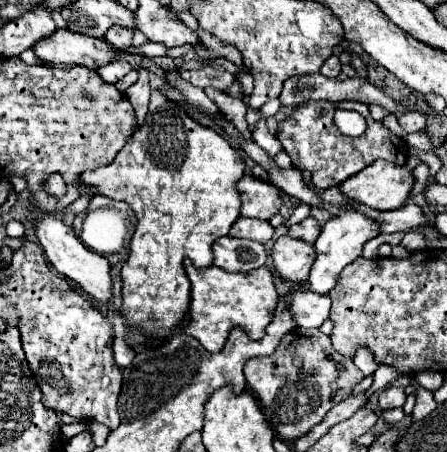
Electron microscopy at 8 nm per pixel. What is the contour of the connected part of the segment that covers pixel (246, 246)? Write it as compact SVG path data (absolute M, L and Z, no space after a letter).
M221 237L213 245L213 255L215 255L213 265L229 273L247 273L265 265L267 261L263 245L249 239Z

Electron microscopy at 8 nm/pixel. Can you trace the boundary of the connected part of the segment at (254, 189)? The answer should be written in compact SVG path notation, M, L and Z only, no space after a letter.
M241 177L237 181L237 191L241 195L241 217L271 219L281 209L283 199L279 189L261 179Z

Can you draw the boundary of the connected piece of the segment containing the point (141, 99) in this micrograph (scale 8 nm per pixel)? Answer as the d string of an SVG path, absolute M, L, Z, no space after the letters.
M139 69L139 81L129 87L127 97L135 109L135 129L141 127L141 123L145 121L147 115L147 105L149 105L149 97L151 97L151 89L149 89L149 71L147 69Z

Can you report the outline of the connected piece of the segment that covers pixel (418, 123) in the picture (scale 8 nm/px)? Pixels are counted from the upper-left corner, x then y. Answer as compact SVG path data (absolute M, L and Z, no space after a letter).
M407 111L407 113L403 113L397 121L399 121L399 125L401 125L407 133L423 131L423 129L427 127L427 119L425 119L425 115L421 115L419 111Z

